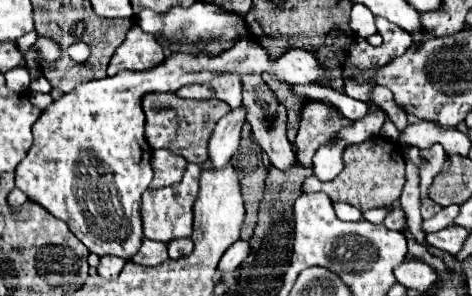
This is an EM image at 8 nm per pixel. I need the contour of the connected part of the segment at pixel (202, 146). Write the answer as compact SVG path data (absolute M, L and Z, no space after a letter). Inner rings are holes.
M146 94L142 98L142 108L146 114L146 142L158 150L166 148L172 150L174 154L180 154L188 162L194 162L202 166L208 160L208 138L216 126L216 122L230 112L228 104L220 100L208 100L208 102L198 102L198 100L182 100L176 94ZM210 104L210 106L202 106Z

